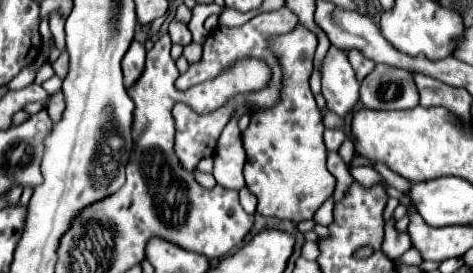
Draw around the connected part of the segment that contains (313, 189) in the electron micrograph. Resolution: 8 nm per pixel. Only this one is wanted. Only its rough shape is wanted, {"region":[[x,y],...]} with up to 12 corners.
{"region":[[318,40],[268,44],[278,104],[242,132],[256,212],[312,220],[336,184],[308,84]]}

